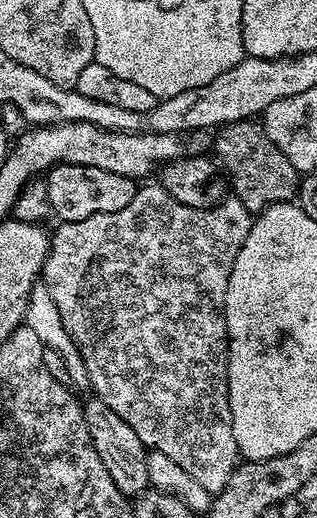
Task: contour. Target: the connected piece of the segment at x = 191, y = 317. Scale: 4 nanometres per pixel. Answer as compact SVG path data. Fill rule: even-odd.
M159 184L142 185L138 187L131 203L118 212L96 213L95 216L87 216L87 220L61 222L58 230L52 231L49 256L43 271L43 285L51 292L51 300L55 300L55 308L59 308L59 316L71 340L75 340L82 354L92 393L101 398L103 404L111 408L111 412L123 416L123 420L127 420L127 424L135 428L139 440L143 440L149 450L158 450L163 452L163 456L175 460L175 464L179 464L183 472L195 476L195 480L199 480L199 484L207 488L210 496L216 496L224 488L239 465L237 437L231 428L229 407L229 333L225 327L225 297L231 268L234 267L235 257L247 234L252 230L252 219L250 210L244 207L242 201L232 196L227 196L220 204L209 209L197 209L180 204Z

